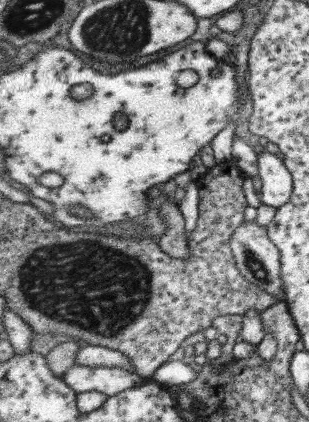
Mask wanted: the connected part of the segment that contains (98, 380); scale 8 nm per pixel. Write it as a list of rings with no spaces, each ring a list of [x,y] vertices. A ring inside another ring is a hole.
[[[79,364],[67,371],[62,378],[78,393],[95,390],[104,392],[109,397],[125,392],[151,379],[121,367],[91,367]]]

